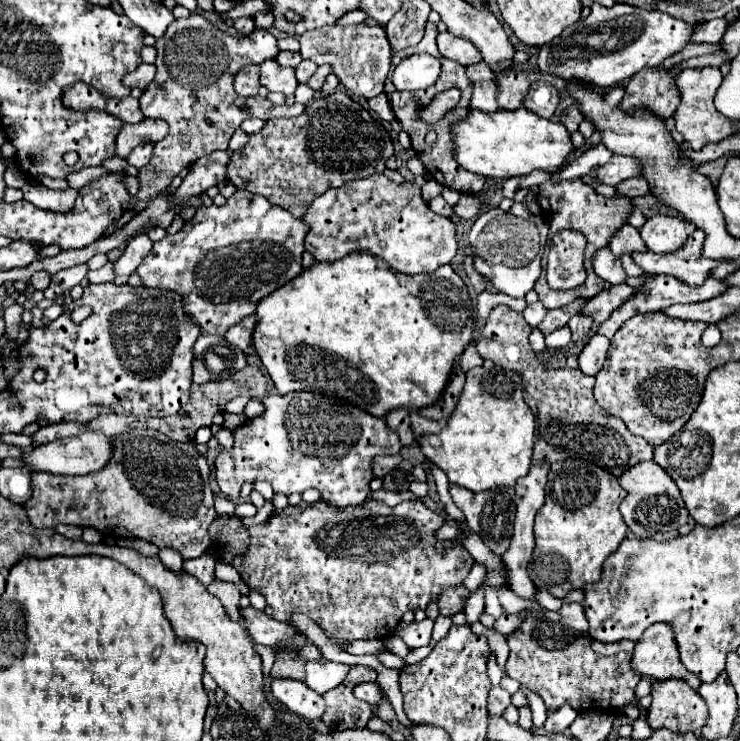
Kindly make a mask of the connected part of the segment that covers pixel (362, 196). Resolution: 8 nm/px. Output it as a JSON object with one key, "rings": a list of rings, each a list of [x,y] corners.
{"rings":[[[384,174],[346,182],[318,196],[304,214],[308,224],[306,250],[316,262],[334,262],[348,252],[366,250],[386,260],[396,272],[434,272],[456,256],[456,226],[450,218],[430,210],[414,182],[396,184]]]}

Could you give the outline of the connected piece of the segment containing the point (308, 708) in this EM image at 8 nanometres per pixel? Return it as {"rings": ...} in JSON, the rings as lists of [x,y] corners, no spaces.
{"rings":[[[288,678],[272,680],[272,694],[276,700],[286,704],[294,714],[306,720],[322,718],[324,714],[324,698],[318,696],[318,692],[314,692],[300,680],[288,680]]]}

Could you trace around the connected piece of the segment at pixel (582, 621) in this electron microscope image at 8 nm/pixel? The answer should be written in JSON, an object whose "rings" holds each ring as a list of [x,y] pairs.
{"rings":[[[564,604],[558,612],[534,612],[526,616],[524,624],[508,636],[510,656],[506,672],[542,696],[546,708],[560,708],[564,704],[574,710],[616,710],[624,704],[638,706],[634,700],[636,684],[642,674],[632,668],[632,652],[614,656],[598,656],[590,648],[588,620],[580,604]]]}

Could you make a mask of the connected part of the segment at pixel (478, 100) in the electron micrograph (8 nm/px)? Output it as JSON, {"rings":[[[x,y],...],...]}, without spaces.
{"rings":[[[490,80],[490,82],[476,82],[474,84],[470,110],[480,110],[480,112],[486,112],[486,114],[494,114],[498,110],[494,80]]]}

